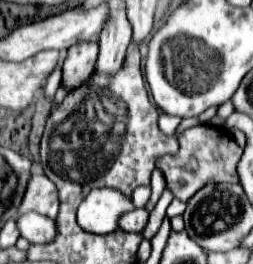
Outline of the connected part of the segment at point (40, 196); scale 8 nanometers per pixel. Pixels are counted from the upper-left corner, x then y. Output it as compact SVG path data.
M34 172L30 176L20 212L36 211L42 215L55 219L59 211L60 201L56 184L48 180L42 172Z

